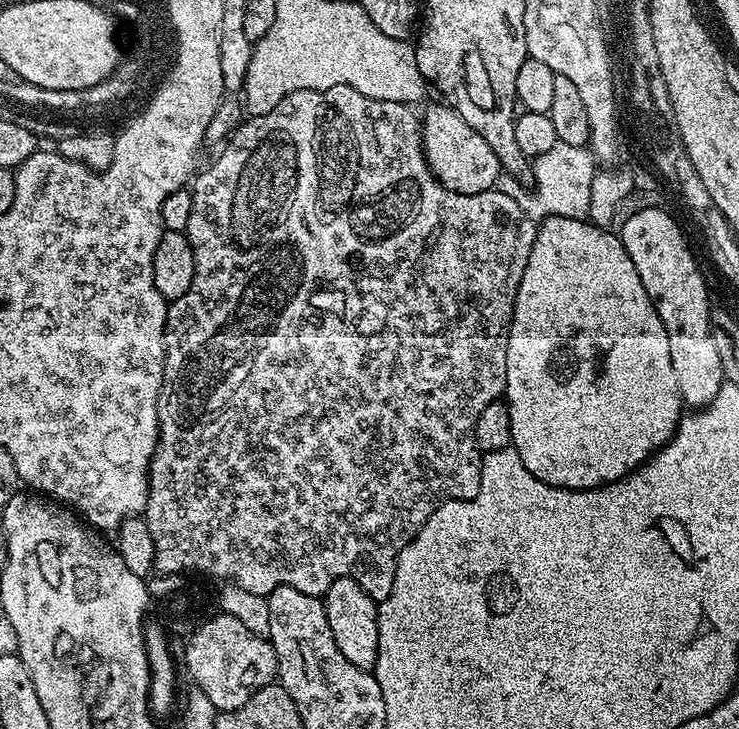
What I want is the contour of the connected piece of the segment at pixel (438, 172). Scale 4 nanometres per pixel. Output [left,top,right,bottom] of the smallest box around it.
[422,102,502,194]

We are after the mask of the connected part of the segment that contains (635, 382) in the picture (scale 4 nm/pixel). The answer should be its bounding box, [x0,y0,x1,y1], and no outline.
[504,216,682,490]

